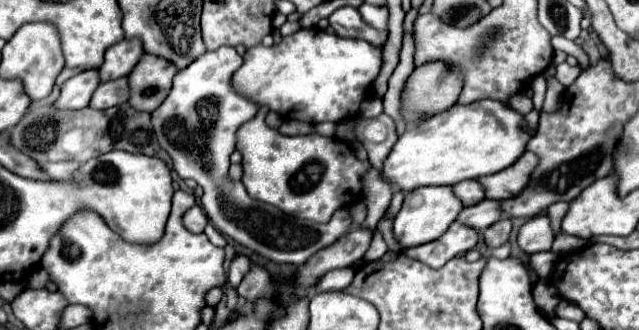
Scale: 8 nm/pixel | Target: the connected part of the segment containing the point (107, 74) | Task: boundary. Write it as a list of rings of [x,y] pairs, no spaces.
[[[121,40],[119,44],[111,46],[105,52],[103,64],[97,68],[101,82],[117,80],[121,76],[127,76],[129,70],[137,64],[137,58],[143,56],[141,42],[137,40]]]

